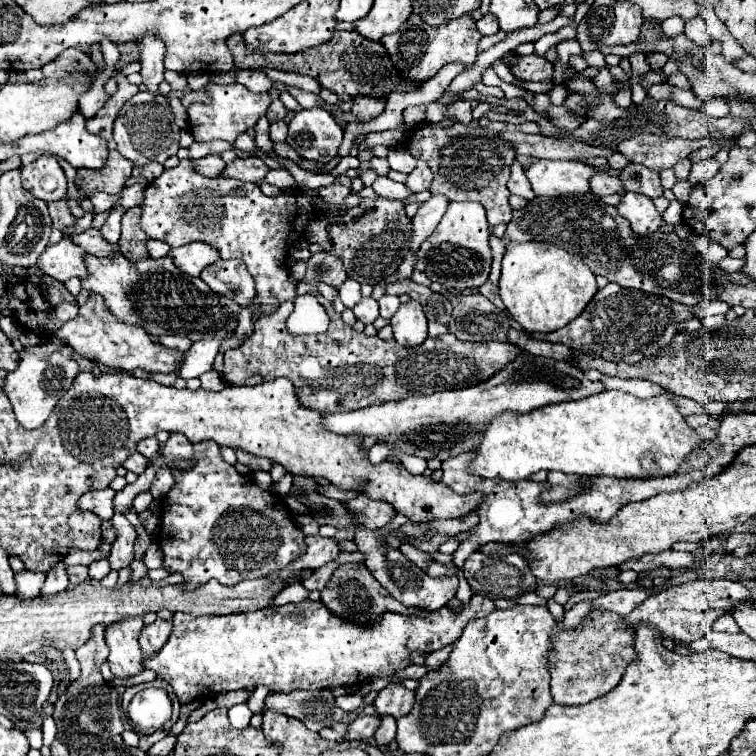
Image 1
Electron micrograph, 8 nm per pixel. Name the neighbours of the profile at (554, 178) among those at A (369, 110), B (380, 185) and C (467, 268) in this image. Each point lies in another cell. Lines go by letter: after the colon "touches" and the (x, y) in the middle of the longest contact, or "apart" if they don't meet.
A: apart
B: apart
C: apart

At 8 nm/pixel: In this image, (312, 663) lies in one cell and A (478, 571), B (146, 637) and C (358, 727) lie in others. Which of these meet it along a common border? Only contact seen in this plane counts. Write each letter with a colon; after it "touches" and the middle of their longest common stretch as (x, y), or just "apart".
A: touches (483, 594)
B: touches (164, 643)
C: apart

